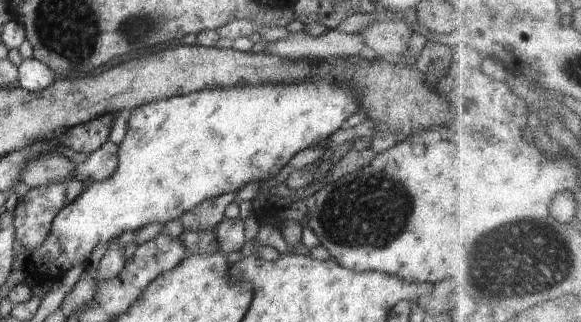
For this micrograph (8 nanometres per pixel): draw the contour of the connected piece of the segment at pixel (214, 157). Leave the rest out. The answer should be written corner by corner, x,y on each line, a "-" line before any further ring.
330,77
298,83
241,83
234,87
210,87
188,95
177,95
134,108
128,118
128,132
119,145
116,171
105,181
94,181
53,219
47,240
26,259
28,279
34,284
51,284
75,265
88,262
94,248
118,237
140,231
146,225
178,219
198,204
238,192
249,183
280,173
290,160
308,146
327,140
341,129
348,117
359,111
352,87

